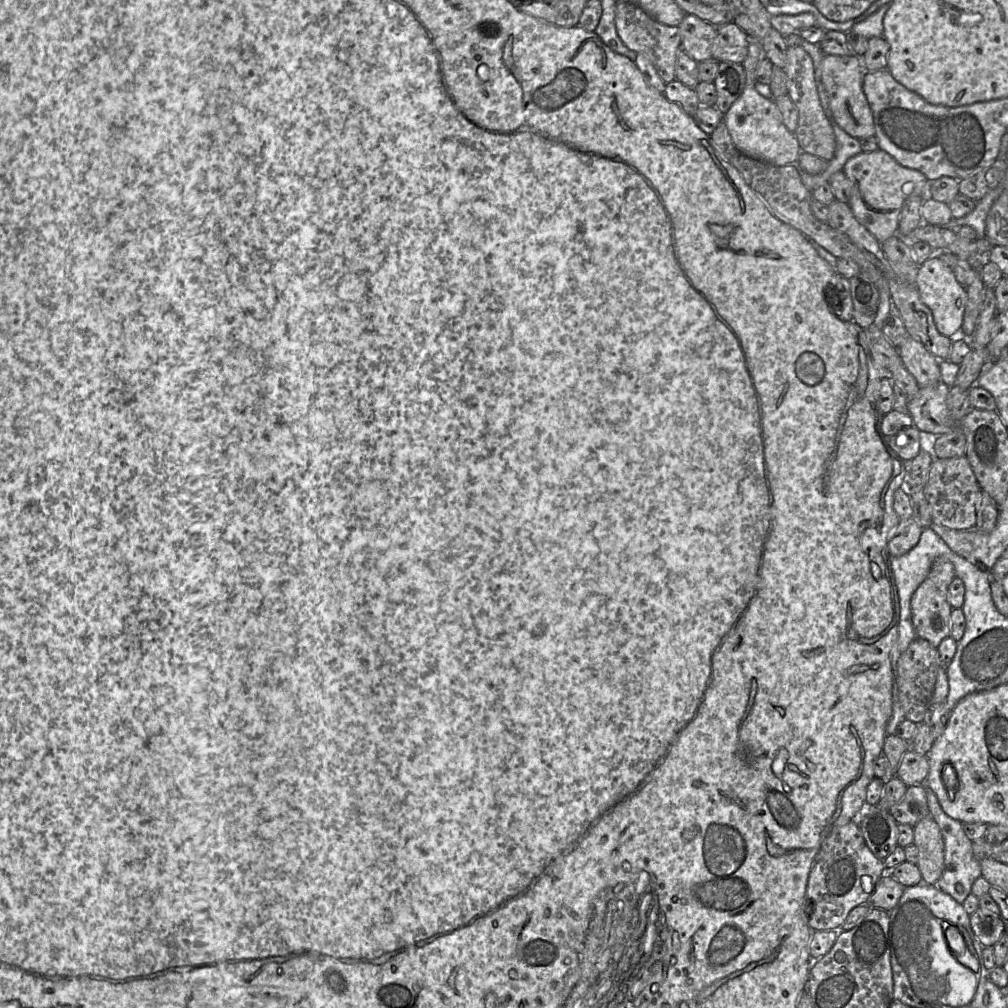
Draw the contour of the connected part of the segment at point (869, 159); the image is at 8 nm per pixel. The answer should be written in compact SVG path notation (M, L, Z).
M880 148L853 156L846 162L843 171L852 186L849 206L854 216L880 244L897 235L901 209L908 198L930 198L929 179L918 170L902 166Z

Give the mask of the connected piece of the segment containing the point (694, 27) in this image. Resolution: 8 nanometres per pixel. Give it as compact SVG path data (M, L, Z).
M686 14L679 24L682 49L695 61L712 58L712 45L717 36L717 27L694 14Z

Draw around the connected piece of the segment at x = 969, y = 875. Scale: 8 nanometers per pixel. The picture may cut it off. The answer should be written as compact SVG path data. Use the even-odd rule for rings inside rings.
M926 788L926 796L930 815L939 826L944 841L944 871L935 885L962 904L966 897L972 893L974 881L982 875L980 861L973 854L972 841L966 836L963 824L942 810L937 797L930 789Z

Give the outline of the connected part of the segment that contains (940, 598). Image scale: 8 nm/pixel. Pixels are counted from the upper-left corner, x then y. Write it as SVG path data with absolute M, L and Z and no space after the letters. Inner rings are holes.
M938 557L933 562L927 578L911 597L911 617L916 635L928 641L935 648L951 633L951 612L953 608L948 602L948 587L955 576L953 564L945 557Z

